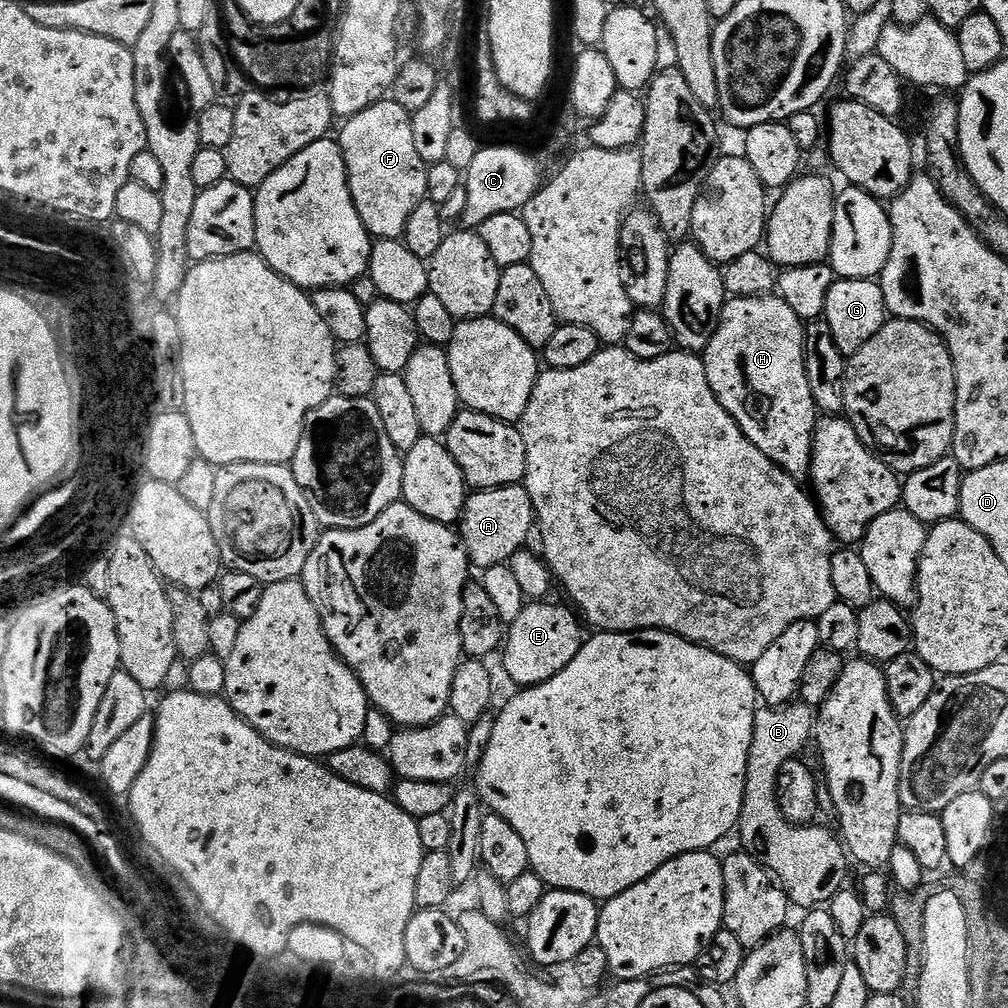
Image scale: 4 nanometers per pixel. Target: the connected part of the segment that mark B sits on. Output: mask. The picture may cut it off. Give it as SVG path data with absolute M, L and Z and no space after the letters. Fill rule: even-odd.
M789 702L783 706L764 706L757 711L756 717L754 718L754 738L750 742L750 758L746 762L746 790L744 791L744 801L742 802L742 812L740 814L740 822L738 825L738 836L740 832L739 847L747 852L748 855L755 858L761 866L767 868L769 873L774 877L776 883L784 889L784 893L788 896L789 901L791 901L795 907L797 904L798 907L804 908L803 910L819 909L821 906L827 905L835 892L840 891L842 887L842 881L840 881L840 852L842 856L841 841L839 839L836 839L837 841L832 840L831 834L824 828L816 828L817 826L792 825L783 818L783 815L779 810L779 804L776 801L776 783L778 782L782 766L784 766L788 760L797 759L797 757L801 755L799 752L802 751L807 744L809 747L813 736L814 712L813 709L809 708L808 705L803 702Z

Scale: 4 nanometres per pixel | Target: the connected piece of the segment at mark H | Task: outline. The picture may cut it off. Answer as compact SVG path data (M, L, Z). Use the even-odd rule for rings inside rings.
M775 294L767 296L738 296L729 299L725 303L720 315L718 330L714 330L714 338L710 338L710 342L704 347L702 353L702 359L706 366L708 385L718 398L718 402L722 402L722 406L730 414L730 418L734 418L734 422L738 422L742 434L746 438L750 438L750 442L754 442L754 446L758 446L758 450L762 450L762 454L766 454L766 458L770 458L770 462L777 464L786 475L792 476L798 482L807 481L812 470L812 435L816 429L816 421L818 419L818 409L814 398L810 394L810 382L806 382L804 326L805 321L800 320L798 314L794 314L794 310L790 310L790 306L786 306L786 302L782 302L779 296Z

